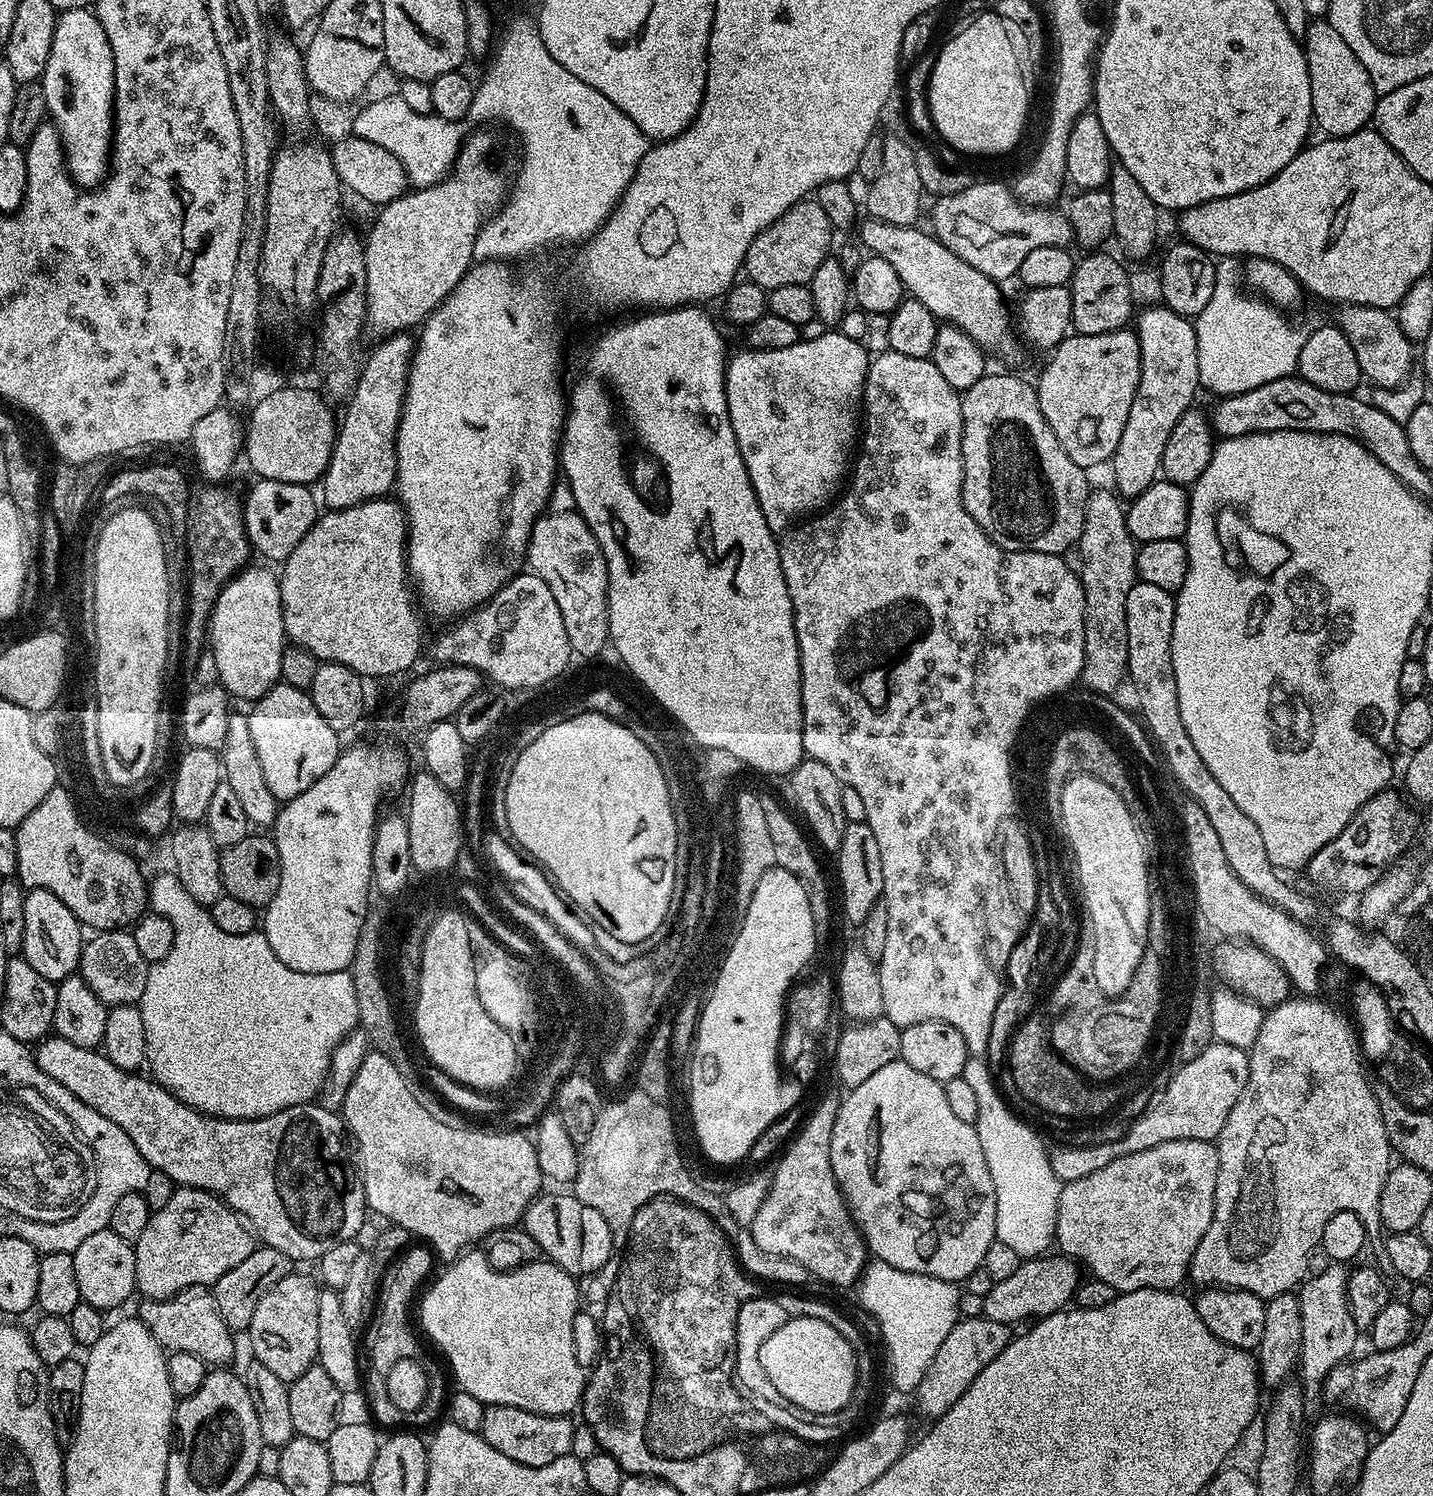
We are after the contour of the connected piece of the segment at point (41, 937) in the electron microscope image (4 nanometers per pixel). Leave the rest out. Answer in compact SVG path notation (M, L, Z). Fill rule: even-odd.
M45 888L31 889L25 895L26 902L26 938L22 958L42 974L42 978L53 982L65 980L73 975L80 966L80 951L85 946L82 925L78 917L50 890Z

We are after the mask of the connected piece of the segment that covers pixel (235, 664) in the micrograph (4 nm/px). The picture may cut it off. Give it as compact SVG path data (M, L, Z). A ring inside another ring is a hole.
M245 567L218 594L210 621L210 650L214 654L214 666L218 666L218 684L225 688L229 697L247 702L263 698L280 680L282 654L286 647L284 615L280 601L280 581L277 573L268 568Z

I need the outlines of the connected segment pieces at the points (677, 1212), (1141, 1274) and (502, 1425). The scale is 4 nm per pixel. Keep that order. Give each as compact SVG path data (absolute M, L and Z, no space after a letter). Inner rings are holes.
M657 1196L634 1214L626 1251L626 1273L636 1276L636 1288L640 1288L640 1296L664 1296L664 1316L656 1320L650 1337L656 1352L660 1352L660 1360L664 1360L664 1364L676 1372L680 1388L684 1388L692 1400L700 1400L704 1408L716 1408L716 1412L724 1412L724 1416L732 1416L736 1408L745 1408L746 1400L740 1397L741 1389L734 1383L736 1323L738 1310L742 1310L746 1301L758 1295L758 1284L744 1271L728 1235L701 1208L685 1204L683 1200Z
M1175 1140L1174 1142L1162 1142L1158 1146L1150 1146L1150 1150L1138 1150L1138 1154L1119 1156L1110 1166L1102 1166L1102 1170L1094 1170L1094 1174L1086 1174L1086 1178L1069 1180L1061 1187L1060 1201L1056 1211L1056 1234L1054 1244L1063 1255L1077 1264L1088 1268L1093 1277L1102 1282L1110 1282L1117 1293L1133 1292L1143 1288L1166 1288L1176 1290L1180 1283L1188 1276L1188 1267L1192 1264L1194 1250L1198 1250L1198 1242L1202 1242L1202 1234L1210 1226L1214 1218L1214 1194L1218 1182L1218 1154L1216 1145L1211 1140Z
M490 1404L485 1407L479 1433L494 1450L522 1462L522 1466L550 1466L558 1458L569 1455L574 1442L576 1424L568 1416L543 1416L530 1410L518 1410L518 1406Z

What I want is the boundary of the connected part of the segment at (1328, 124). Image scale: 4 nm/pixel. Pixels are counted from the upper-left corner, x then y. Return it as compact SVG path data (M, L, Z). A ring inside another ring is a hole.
M1316 18L1309 23L1302 37L1302 47L1310 74L1310 98L1315 127L1321 128L1323 135L1328 138L1349 136L1369 127L1372 115L1376 112L1378 93L1370 82L1368 69L1362 62L1358 62L1354 50L1346 46L1342 34L1338 34L1338 30L1334 30L1327 19Z

